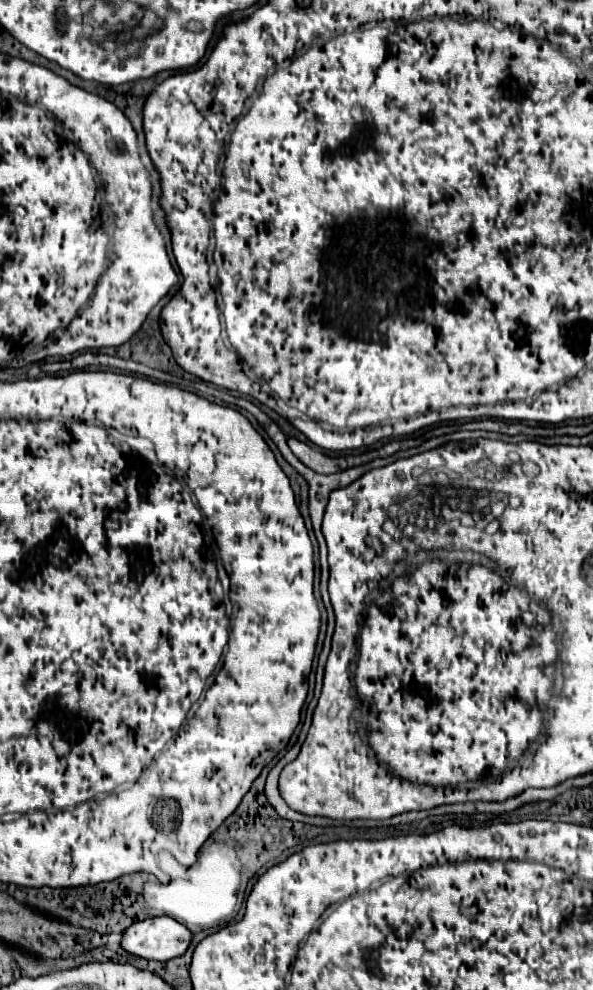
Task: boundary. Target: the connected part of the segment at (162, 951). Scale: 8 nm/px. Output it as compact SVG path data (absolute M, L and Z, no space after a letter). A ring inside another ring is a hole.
M151 917L133 923L121 935L121 947L125 951L149 961L169 961L179 957L187 951L189 941L189 929L171 917Z

